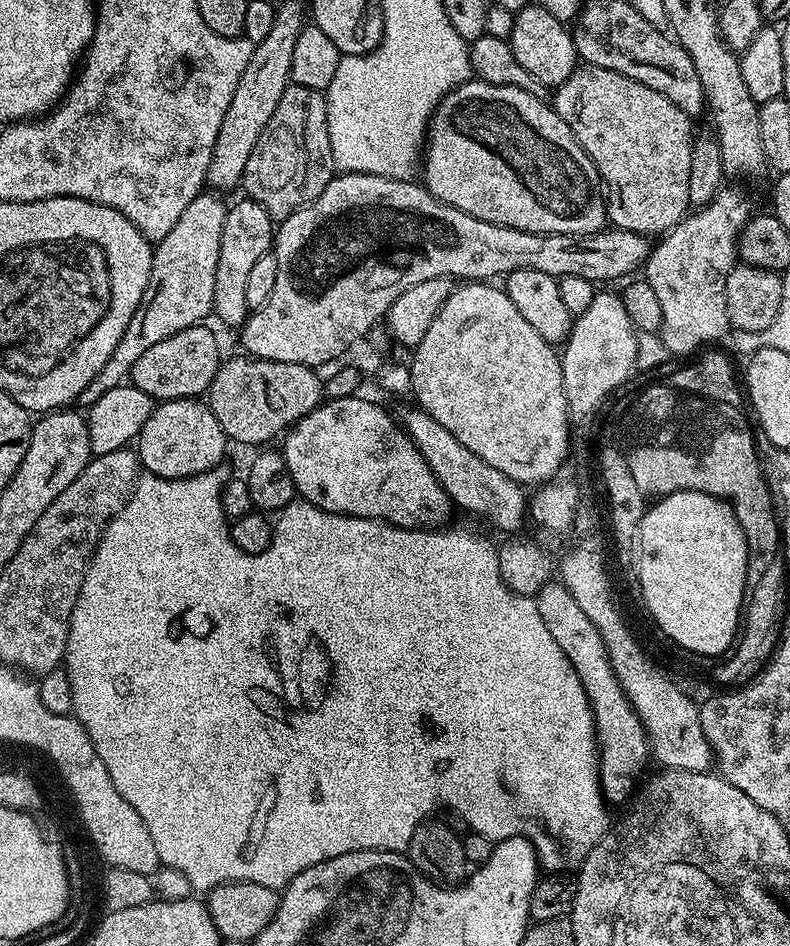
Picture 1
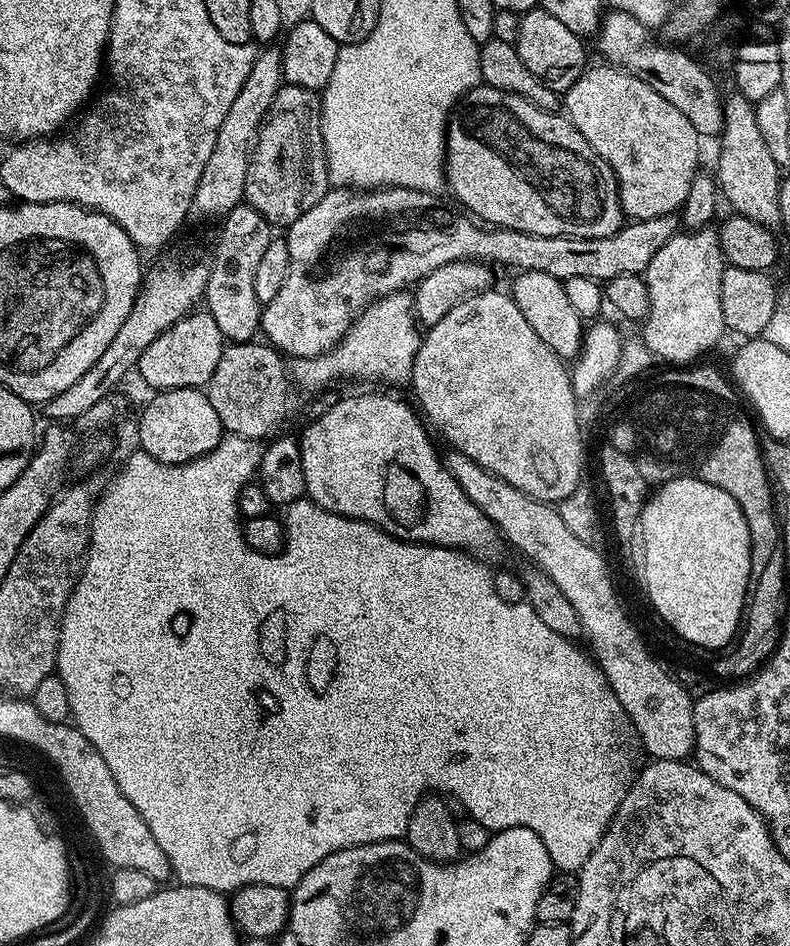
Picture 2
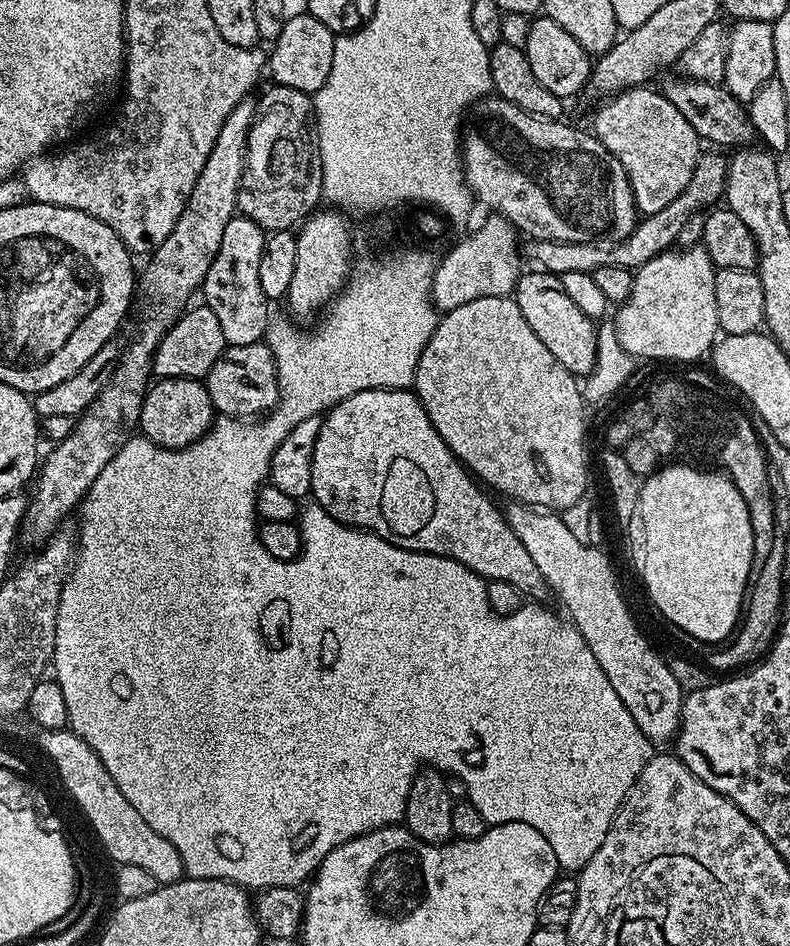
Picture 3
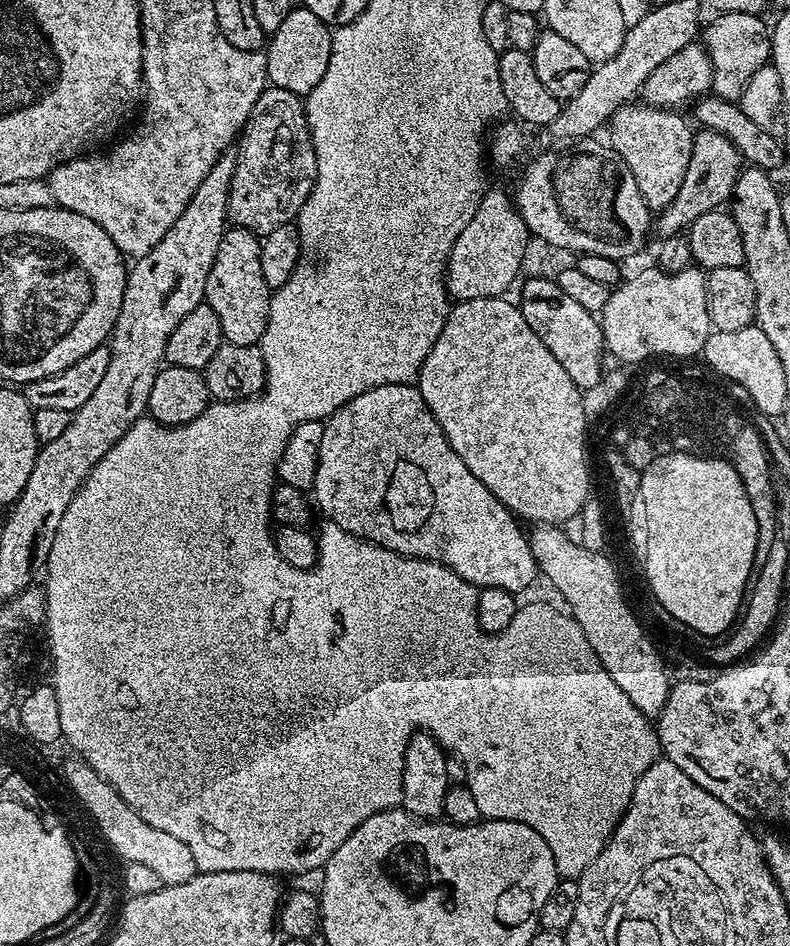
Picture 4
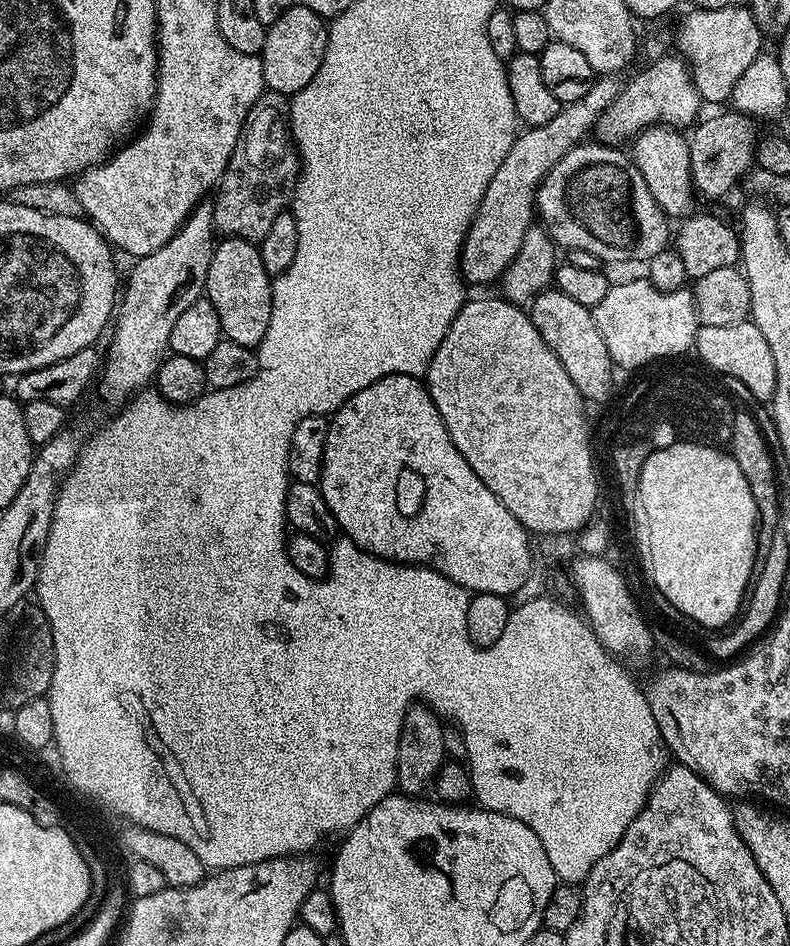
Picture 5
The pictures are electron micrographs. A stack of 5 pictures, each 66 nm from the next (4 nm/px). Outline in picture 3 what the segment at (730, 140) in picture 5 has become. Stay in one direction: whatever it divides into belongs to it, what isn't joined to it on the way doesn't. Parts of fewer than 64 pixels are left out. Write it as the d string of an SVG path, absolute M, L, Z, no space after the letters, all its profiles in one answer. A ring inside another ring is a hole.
M705 151L695 157L694 163L686 176L684 192L678 194L674 198L674 202L670 202L670 206L662 206L662 210L658 210L652 216L644 216L625 240L615 241L611 246L587 244L586 242L537 240L529 243L529 248L526 248L527 255L529 252L540 263L537 265L543 271L553 272L556 276L570 274L571 272L591 273L595 268L602 268L609 264L617 264L629 270L642 267L646 262L650 262L650 258L660 256L676 244L678 230L682 230L682 225L691 216L701 215L705 210L719 205L724 200L724 183L728 177L728 160L725 157L715 156L712 152L707 152Z

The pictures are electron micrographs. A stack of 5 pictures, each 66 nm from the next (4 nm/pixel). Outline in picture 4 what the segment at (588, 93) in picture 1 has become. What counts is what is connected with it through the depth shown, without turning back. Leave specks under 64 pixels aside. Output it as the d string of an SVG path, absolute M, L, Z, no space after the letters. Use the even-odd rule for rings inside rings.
M629 102L622 105L610 121L610 147L624 159L626 166L630 166L630 174L634 174L638 190L642 190L642 198L652 210L670 206L678 194L678 186L682 186L684 165L690 158L694 128L680 116L683 115L676 110L656 108L643 102Z

